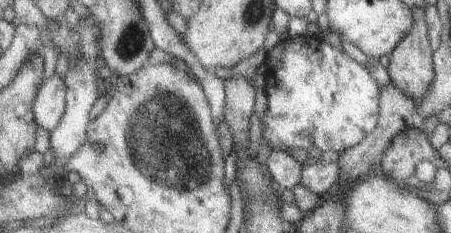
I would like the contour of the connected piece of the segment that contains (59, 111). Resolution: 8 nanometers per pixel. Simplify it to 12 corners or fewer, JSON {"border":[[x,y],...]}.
{"border":[[65,78],[41,82],[33,104],[40,127],[53,131],[64,119]]}

